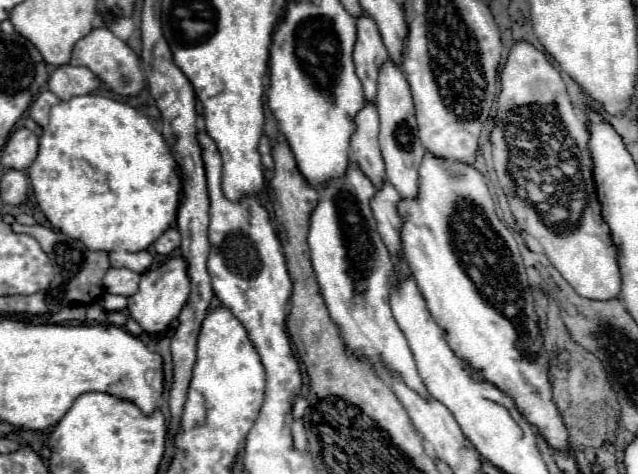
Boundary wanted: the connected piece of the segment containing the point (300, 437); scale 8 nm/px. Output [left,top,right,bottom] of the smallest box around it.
[292,419,306,449]

